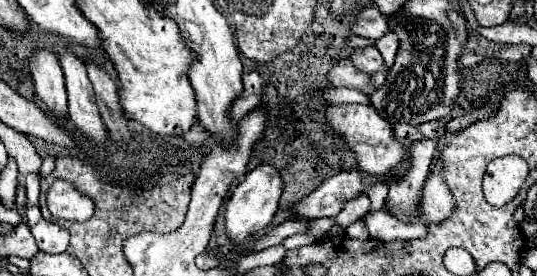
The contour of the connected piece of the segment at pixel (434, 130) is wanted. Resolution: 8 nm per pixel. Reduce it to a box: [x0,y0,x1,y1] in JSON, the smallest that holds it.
[419,121,445,141]

